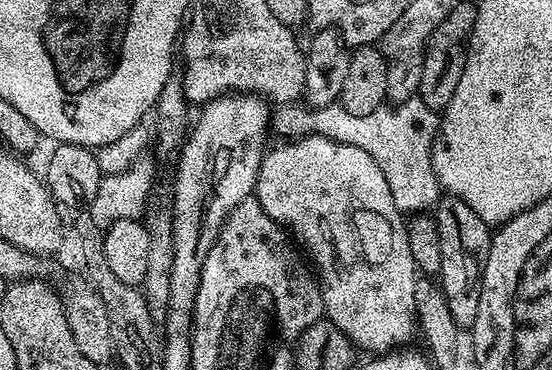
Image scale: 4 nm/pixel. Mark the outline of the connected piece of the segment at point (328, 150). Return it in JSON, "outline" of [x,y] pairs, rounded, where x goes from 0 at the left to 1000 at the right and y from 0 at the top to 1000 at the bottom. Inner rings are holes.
{"outline":[[[560,365],[505,392],[475,424],[464,535],[478,557],[478,578],[534,641],[540,635],[551,681],[554,668],[553,689],[569,692],[589,862],[601,868],[641,927],[643,943],[670,951],[663,957],[734,943],[741,932],[736,927],[761,897],[754,838],[757,757],[739,665],[737,597],[712,546],[694,462],[665,408],[591,370]]]}

